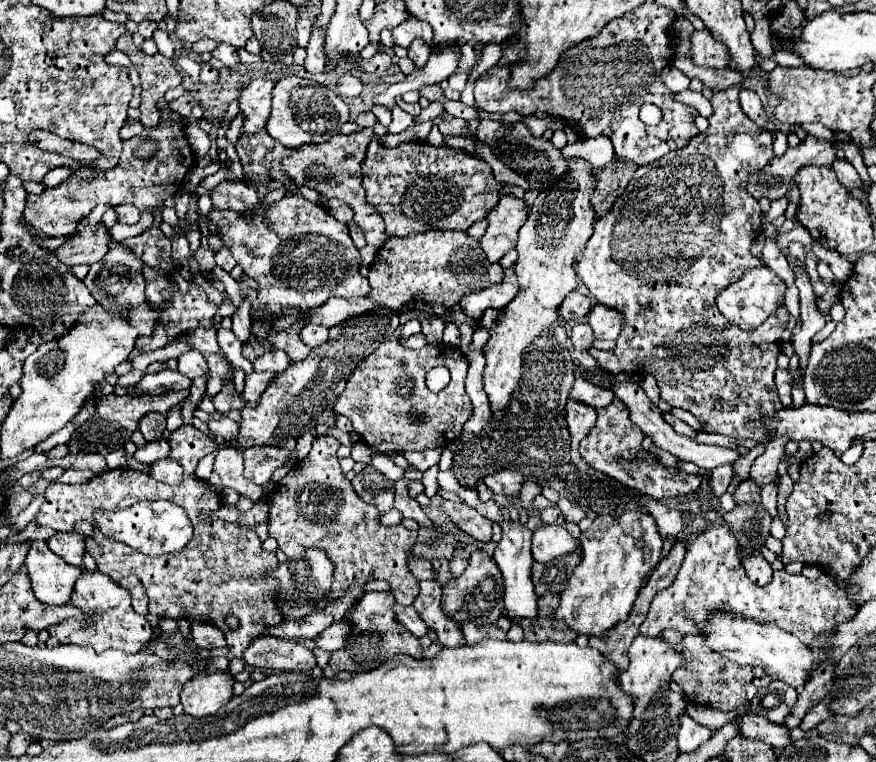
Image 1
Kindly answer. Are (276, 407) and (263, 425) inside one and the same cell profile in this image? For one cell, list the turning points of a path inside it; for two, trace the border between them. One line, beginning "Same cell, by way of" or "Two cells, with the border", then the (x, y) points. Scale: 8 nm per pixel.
Same cell, by way of (270, 416)

